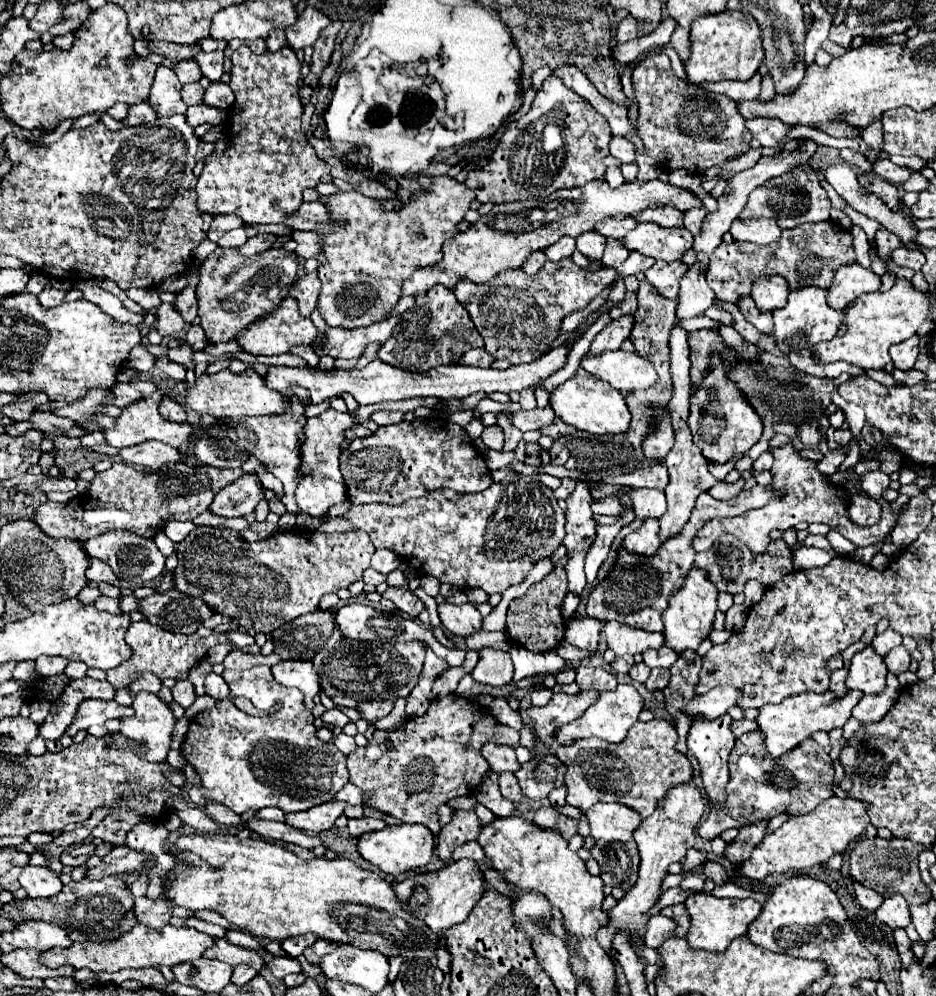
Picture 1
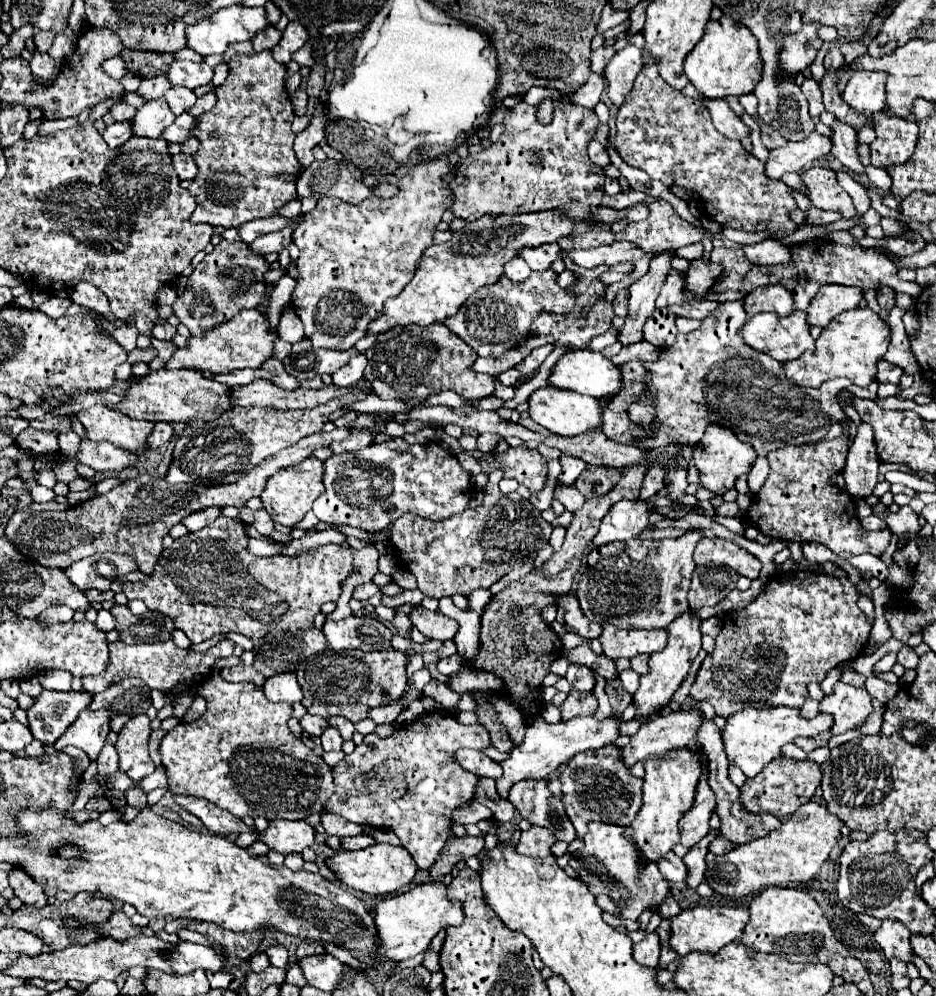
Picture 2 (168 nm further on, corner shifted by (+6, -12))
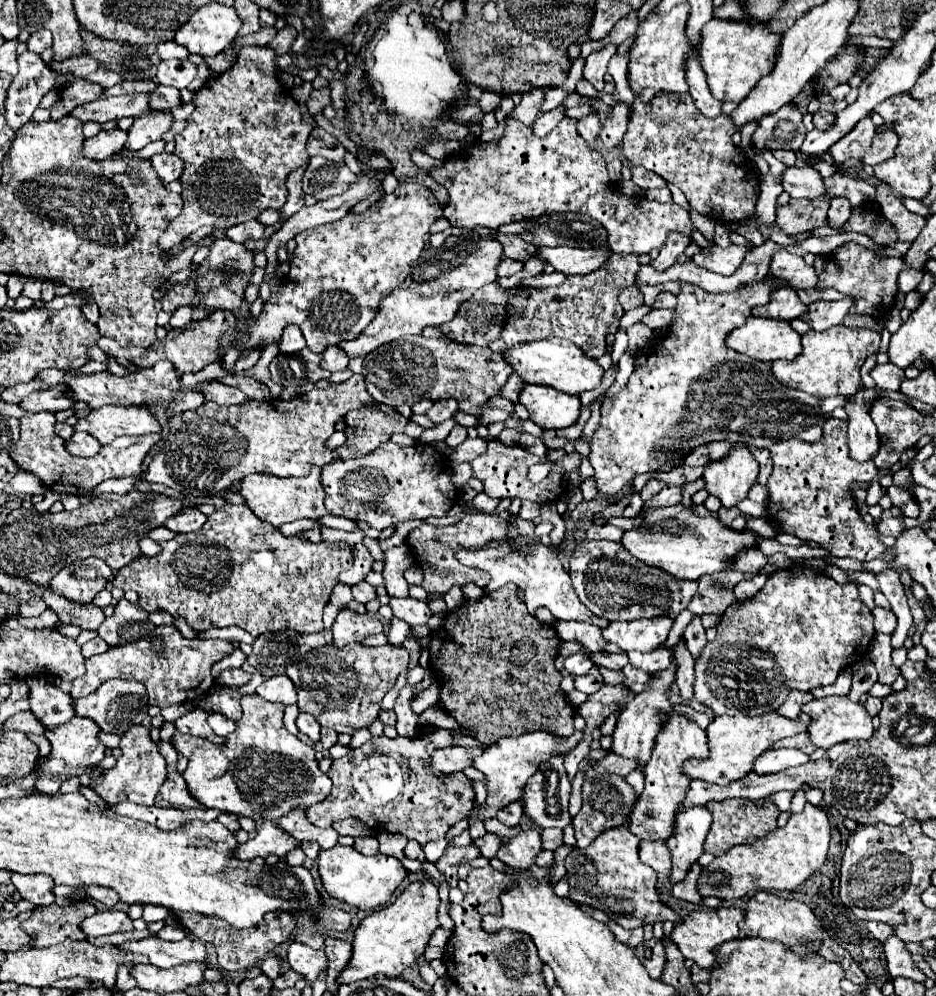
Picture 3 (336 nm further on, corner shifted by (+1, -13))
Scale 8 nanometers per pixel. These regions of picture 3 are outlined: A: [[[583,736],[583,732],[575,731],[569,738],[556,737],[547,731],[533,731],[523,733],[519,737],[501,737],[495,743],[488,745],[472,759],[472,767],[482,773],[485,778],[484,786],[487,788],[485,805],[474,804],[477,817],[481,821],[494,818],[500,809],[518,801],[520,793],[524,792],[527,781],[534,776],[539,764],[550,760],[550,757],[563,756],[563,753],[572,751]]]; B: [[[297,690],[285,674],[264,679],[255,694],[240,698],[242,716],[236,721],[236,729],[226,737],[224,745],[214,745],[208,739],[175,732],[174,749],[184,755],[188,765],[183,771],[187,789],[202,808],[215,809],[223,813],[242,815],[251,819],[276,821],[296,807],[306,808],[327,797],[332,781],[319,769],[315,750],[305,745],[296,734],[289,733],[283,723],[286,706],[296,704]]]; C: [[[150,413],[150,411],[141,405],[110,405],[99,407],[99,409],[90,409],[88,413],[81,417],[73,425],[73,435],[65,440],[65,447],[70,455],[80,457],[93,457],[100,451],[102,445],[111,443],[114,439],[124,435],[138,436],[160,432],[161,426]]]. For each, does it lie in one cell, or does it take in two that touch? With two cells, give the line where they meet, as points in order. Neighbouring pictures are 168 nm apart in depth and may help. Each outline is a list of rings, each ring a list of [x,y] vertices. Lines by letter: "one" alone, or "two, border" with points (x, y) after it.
A: one
B: two, border (255, 694), (258, 694), (265, 700), (279, 702), (285, 706)
C: two, border (74, 431), (88, 432), (101, 446)

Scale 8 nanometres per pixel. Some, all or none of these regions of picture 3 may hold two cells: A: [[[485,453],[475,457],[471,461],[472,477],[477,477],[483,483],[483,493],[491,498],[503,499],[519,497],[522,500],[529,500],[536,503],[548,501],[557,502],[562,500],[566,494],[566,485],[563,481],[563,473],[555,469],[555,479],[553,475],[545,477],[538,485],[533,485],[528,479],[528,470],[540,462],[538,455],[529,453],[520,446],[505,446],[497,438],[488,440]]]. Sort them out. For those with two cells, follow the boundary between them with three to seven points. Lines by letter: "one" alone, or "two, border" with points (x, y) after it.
A: one

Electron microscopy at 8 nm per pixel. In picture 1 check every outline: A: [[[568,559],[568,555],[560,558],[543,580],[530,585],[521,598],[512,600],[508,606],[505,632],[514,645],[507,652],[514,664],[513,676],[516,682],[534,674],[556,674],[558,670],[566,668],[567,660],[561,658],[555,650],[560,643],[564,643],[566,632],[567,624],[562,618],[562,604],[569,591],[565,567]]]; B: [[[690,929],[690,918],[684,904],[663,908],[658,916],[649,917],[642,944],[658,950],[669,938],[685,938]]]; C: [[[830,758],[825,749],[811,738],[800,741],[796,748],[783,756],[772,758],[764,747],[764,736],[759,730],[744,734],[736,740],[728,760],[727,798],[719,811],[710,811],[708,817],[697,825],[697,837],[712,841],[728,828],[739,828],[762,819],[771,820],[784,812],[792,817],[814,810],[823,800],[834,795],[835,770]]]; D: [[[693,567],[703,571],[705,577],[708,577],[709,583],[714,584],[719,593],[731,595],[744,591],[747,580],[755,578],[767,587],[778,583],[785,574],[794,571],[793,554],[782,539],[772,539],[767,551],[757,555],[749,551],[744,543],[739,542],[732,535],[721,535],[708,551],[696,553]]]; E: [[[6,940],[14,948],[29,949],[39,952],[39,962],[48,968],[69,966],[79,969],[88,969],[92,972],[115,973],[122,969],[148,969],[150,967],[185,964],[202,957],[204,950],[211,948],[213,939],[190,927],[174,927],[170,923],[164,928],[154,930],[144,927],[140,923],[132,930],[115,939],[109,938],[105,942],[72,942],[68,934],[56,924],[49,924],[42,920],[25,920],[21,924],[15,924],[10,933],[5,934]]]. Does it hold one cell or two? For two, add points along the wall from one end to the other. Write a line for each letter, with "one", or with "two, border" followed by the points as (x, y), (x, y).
A: two, border (514, 645), (520, 644), (534, 652), (554, 650)
B: two, border (660, 913), (666, 915), (674, 922), (675, 936)
C: one
D: one
E: two, border (72, 944), (66, 946), (56, 945), (39, 953)

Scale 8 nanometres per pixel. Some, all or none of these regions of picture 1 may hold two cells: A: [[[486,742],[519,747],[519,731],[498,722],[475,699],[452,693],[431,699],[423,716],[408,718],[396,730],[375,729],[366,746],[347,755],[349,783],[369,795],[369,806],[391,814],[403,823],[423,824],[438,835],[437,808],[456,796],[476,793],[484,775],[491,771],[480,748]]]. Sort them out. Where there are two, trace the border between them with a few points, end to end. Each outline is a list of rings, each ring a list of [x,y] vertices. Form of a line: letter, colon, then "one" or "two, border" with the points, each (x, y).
A: one

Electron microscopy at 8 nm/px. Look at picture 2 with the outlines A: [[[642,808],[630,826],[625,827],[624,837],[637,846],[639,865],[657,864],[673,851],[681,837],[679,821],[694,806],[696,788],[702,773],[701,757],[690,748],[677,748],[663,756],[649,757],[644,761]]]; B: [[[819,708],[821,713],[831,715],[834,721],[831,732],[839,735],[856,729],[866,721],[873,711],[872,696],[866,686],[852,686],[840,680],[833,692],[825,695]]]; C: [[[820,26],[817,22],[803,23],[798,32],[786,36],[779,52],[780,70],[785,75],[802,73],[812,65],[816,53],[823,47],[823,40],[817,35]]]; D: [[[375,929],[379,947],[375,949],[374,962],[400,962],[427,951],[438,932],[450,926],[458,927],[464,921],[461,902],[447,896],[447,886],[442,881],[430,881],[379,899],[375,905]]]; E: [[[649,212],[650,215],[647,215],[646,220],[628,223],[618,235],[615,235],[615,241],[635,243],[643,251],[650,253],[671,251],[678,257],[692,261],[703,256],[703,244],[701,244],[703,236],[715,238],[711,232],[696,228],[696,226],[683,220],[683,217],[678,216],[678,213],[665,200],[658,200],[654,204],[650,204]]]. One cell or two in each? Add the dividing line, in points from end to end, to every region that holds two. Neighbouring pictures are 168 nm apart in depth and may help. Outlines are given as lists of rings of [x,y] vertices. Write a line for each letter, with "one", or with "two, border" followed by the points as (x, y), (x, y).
A: one
B: one
C: one
D: one
E: two, border (700, 242), (688, 243), (672, 252)

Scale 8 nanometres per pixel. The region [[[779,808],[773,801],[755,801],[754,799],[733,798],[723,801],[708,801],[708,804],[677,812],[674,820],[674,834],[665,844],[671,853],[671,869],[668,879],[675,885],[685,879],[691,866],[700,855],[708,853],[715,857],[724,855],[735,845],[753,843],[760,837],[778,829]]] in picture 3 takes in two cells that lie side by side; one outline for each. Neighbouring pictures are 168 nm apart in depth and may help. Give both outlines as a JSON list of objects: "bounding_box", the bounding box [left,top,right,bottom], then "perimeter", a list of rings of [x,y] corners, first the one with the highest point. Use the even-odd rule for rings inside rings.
[{"bounding_box":[704,798,780,857],"perimeter":[[[733,798],[723,801],[708,801],[704,807],[712,816],[712,825],[704,844],[704,853],[715,857],[724,855],[735,845],[753,843],[760,837],[766,837],[767,834],[778,829],[777,817],[780,815],[780,811],[773,801],[759,803],[754,799]]]},{"bounding_box":[665,807,712,885],"perimeter":[[[690,807],[677,812],[674,834],[665,844],[671,853],[671,869],[668,879],[675,885],[685,879],[691,866],[704,853],[704,844],[712,825],[712,816],[706,807]]]}]

